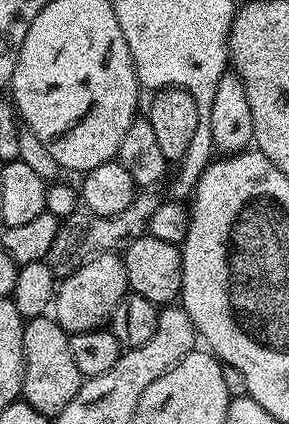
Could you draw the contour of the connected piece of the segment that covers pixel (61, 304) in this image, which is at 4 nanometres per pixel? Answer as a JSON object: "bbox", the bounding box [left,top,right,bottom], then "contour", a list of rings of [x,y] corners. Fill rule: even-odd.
{"bbox":[53,253,128,334],"contour":[[[118,253],[96,254],[88,258],[68,278],[58,283],[53,303],[53,317],[68,334],[98,330],[110,323],[111,314],[128,293],[125,264]]]}

